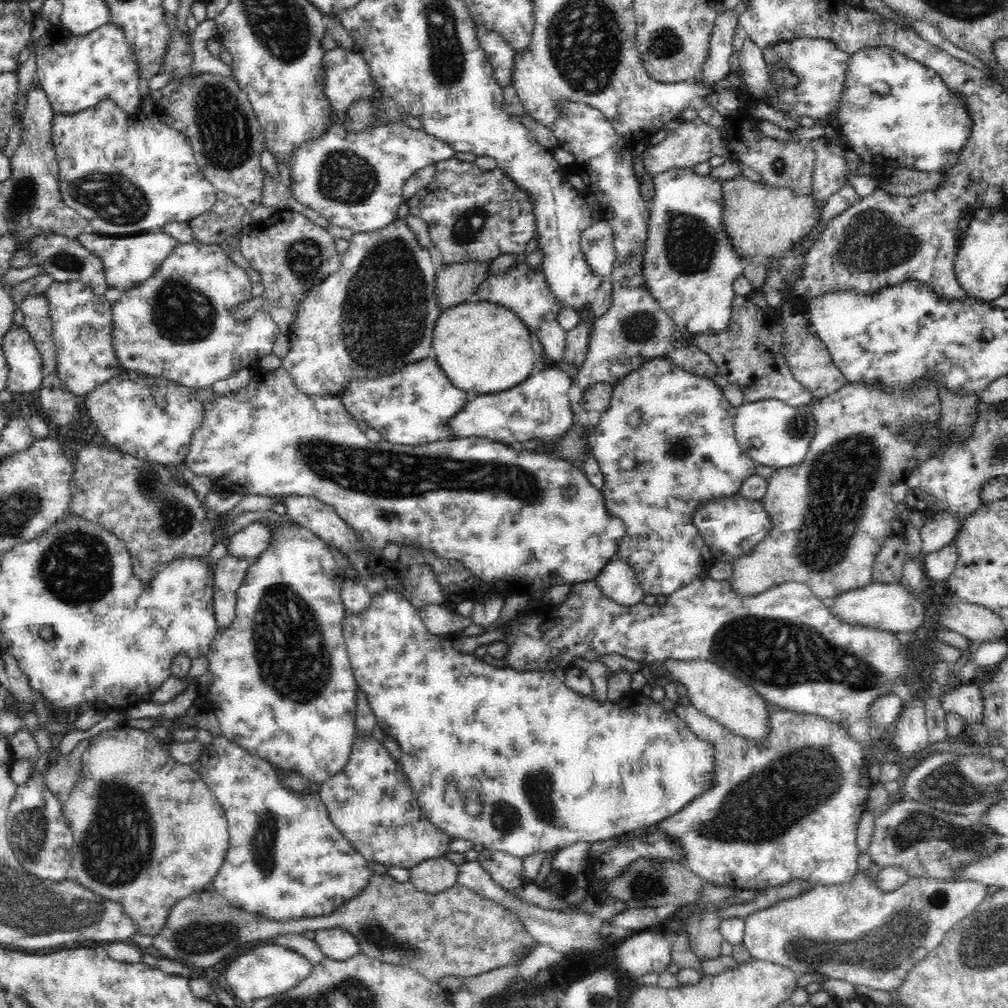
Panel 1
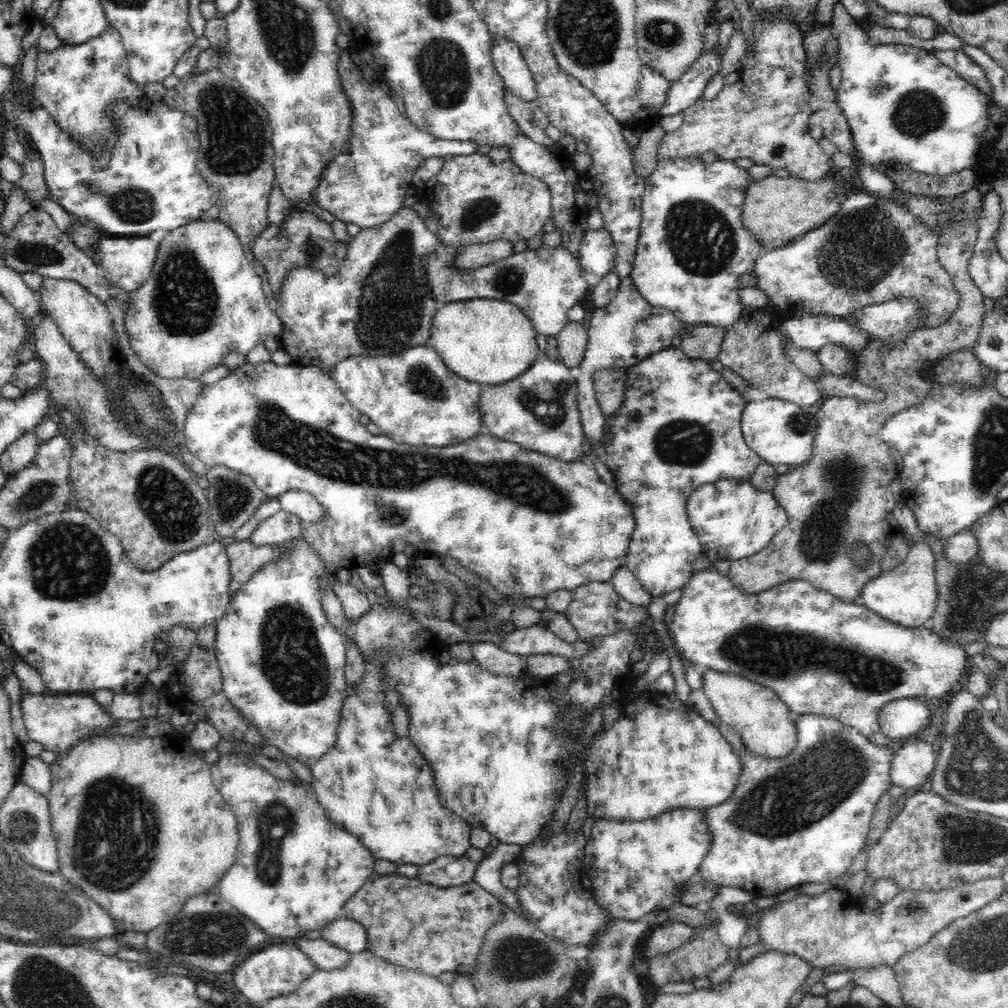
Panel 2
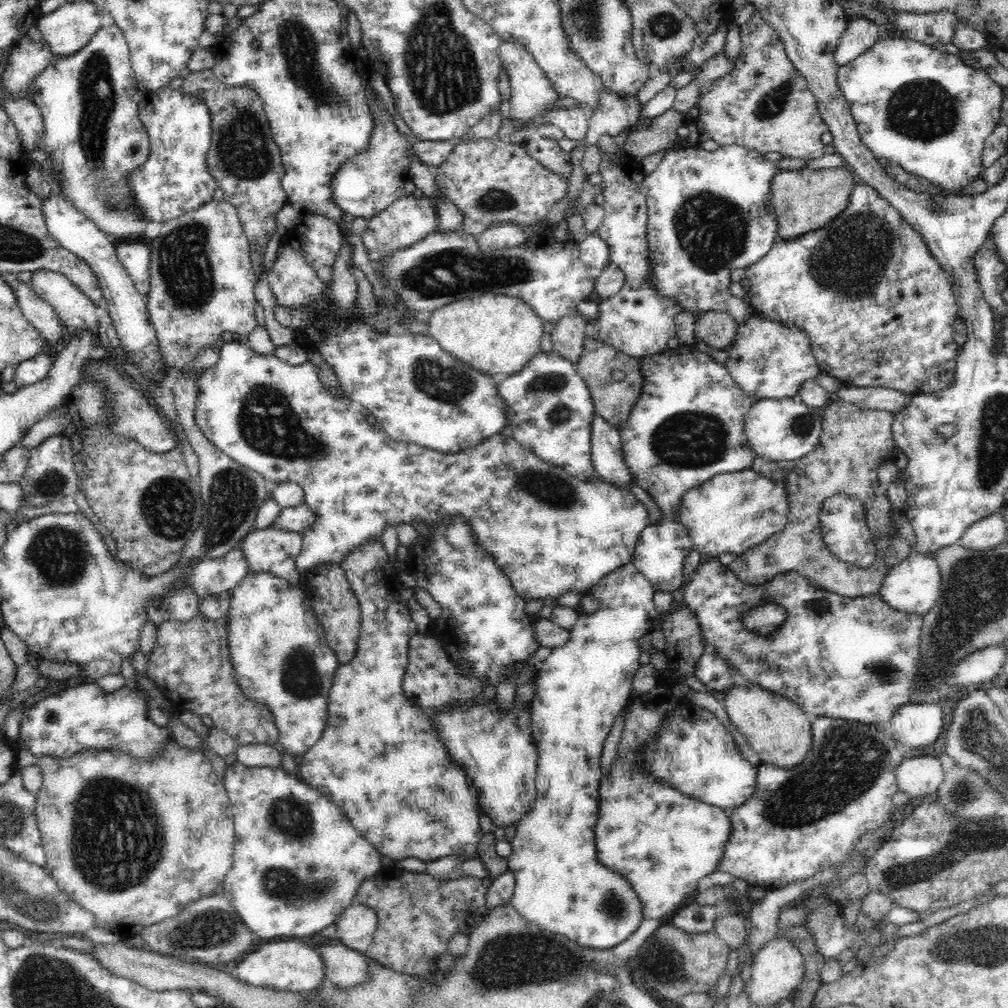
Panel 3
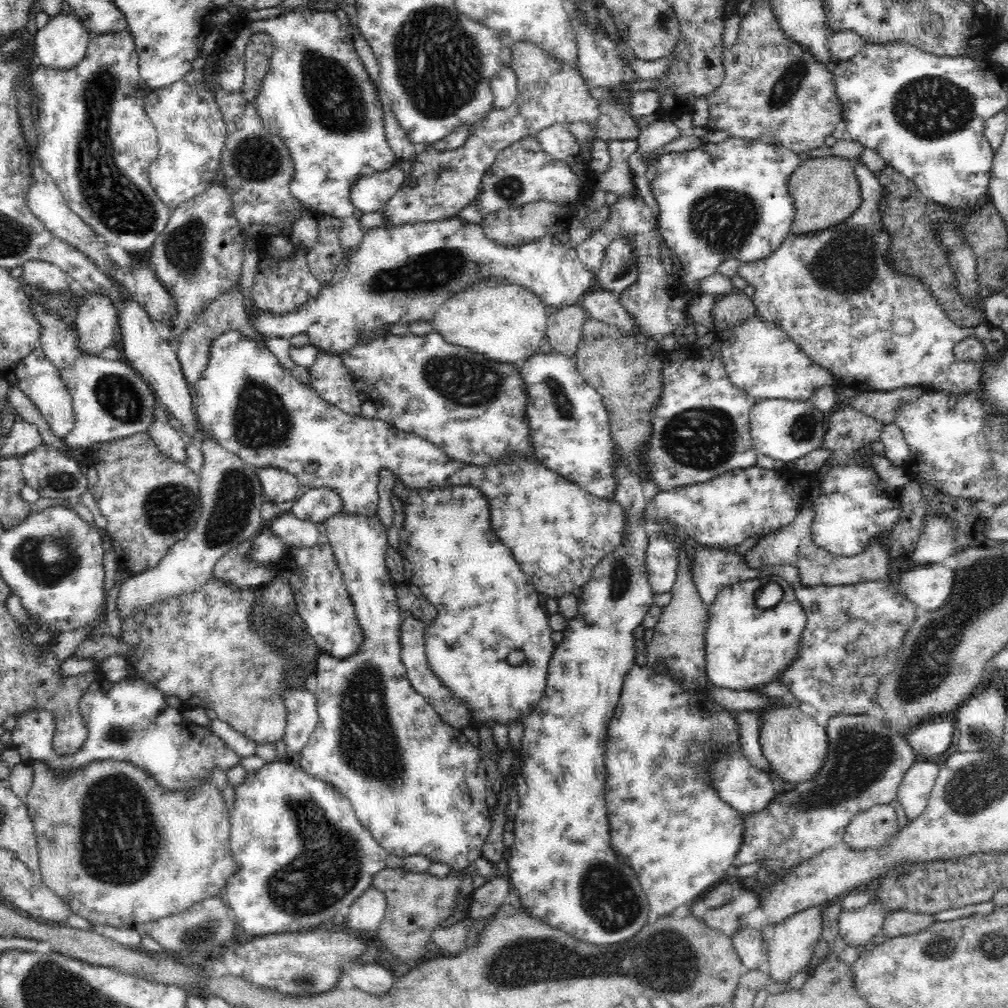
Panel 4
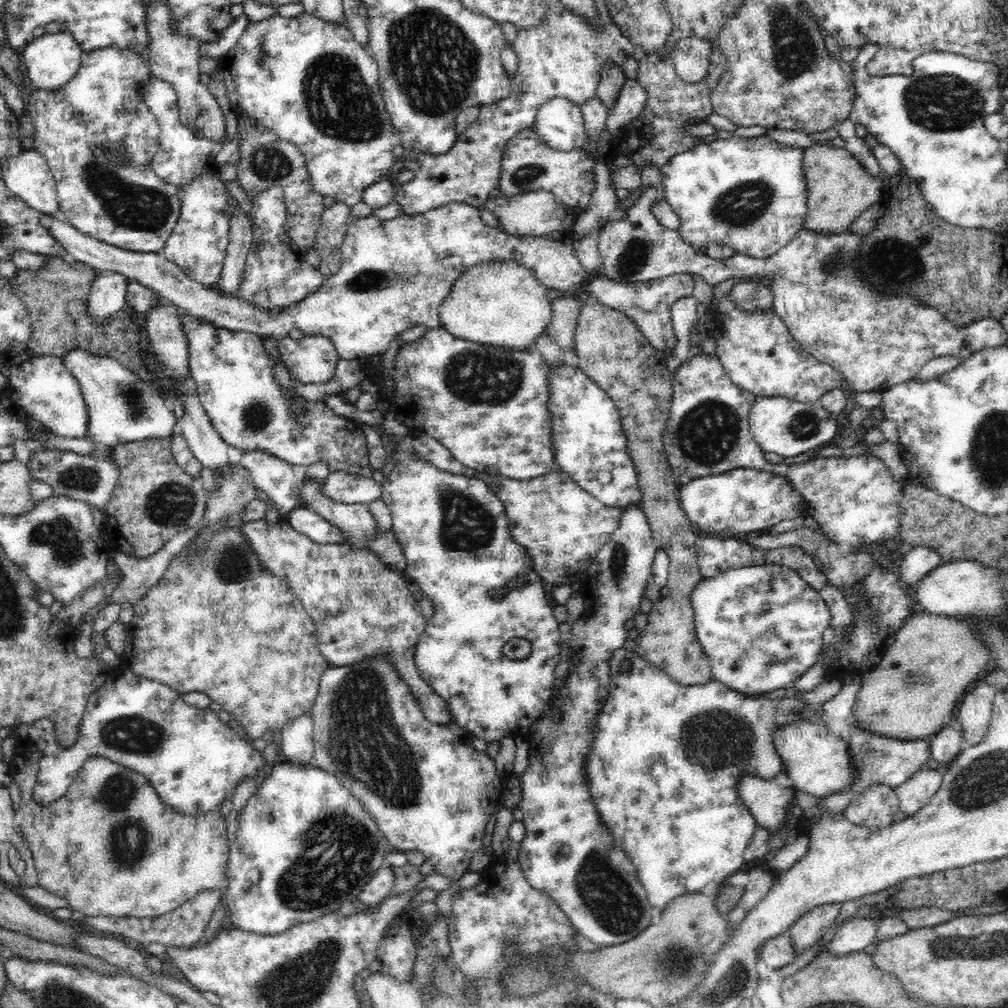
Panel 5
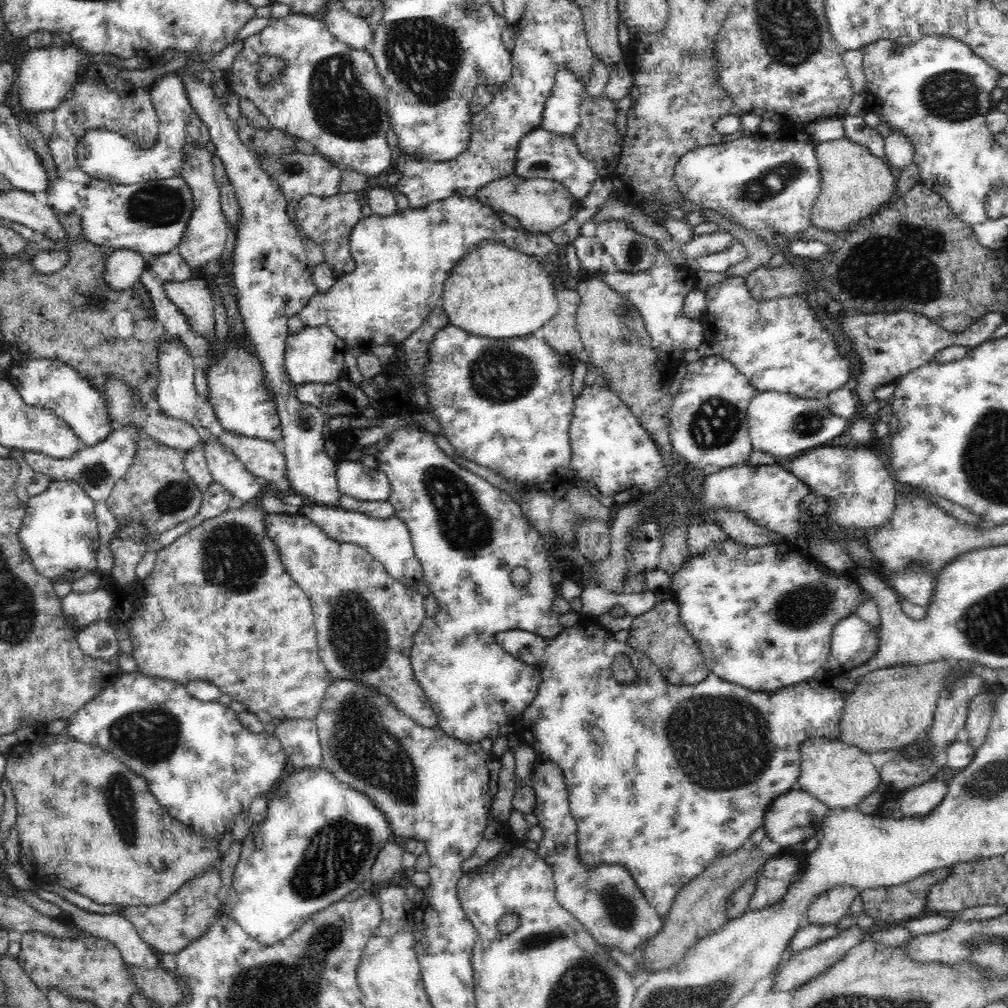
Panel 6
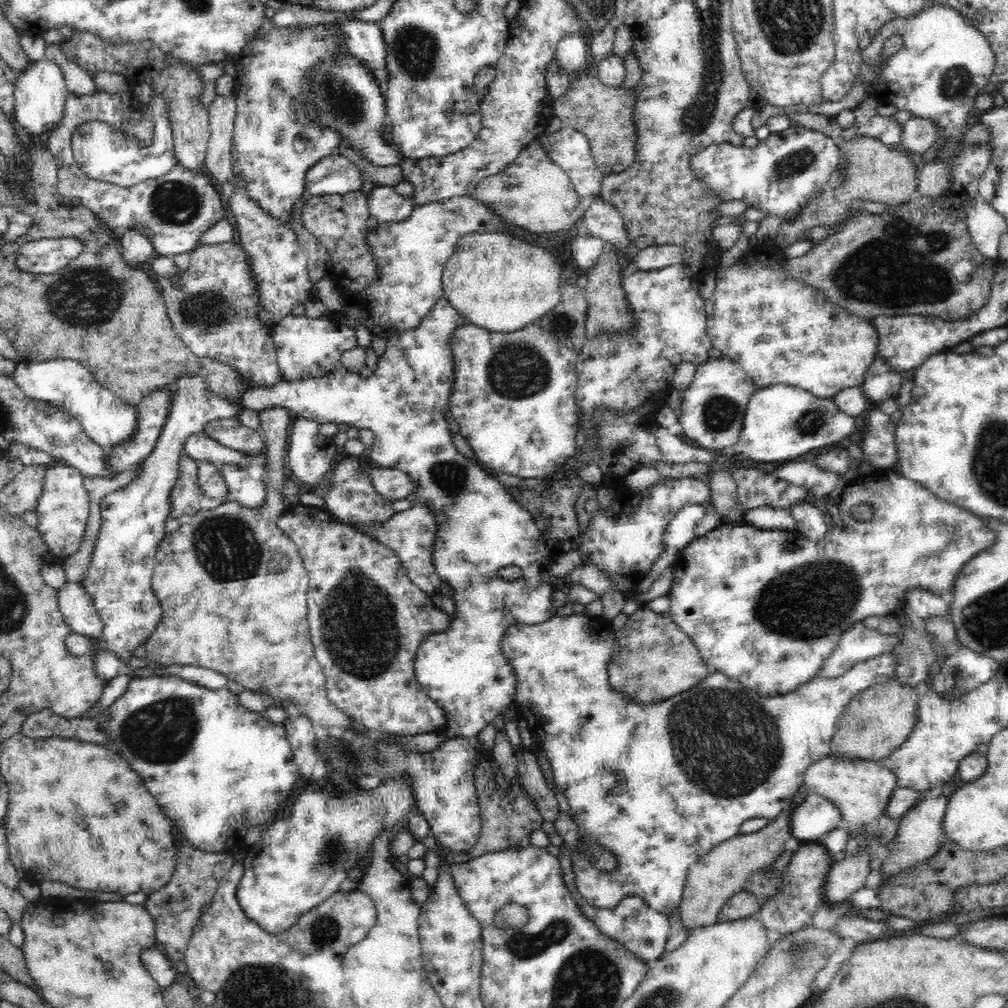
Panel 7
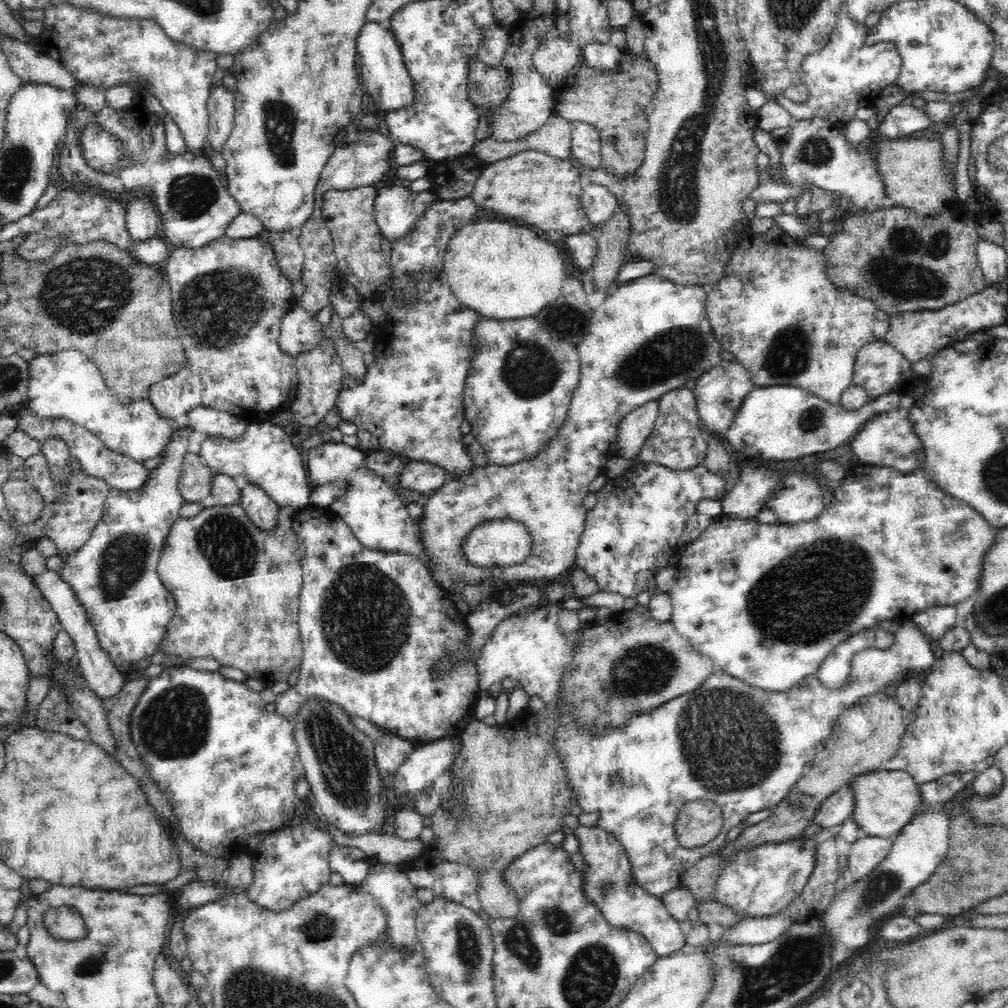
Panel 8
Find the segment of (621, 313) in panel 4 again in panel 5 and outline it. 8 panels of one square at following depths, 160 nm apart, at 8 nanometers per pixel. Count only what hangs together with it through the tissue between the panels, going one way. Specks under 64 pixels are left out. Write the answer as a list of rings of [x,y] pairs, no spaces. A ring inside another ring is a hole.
[[[686,273],[662,275],[660,278],[641,279],[640,282],[616,282],[615,279],[606,278],[598,274],[587,286],[588,294],[595,295],[599,302],[608,307],[622,310],[631,318],[635,325],[655,349],[669,352],[677,343],[671,319],[671,306],[685,296],[690,296],[694,290],[694,278]]]

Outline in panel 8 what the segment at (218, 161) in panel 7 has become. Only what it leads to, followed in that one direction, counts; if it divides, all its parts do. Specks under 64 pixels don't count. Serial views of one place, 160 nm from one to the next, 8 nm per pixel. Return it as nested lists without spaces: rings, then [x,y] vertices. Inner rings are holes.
[[[222,85],[212,87],[207,100],[208,132],[207,140],[211,150],[222,152],[221,144],[232,130],[234,118],[234,93]]]

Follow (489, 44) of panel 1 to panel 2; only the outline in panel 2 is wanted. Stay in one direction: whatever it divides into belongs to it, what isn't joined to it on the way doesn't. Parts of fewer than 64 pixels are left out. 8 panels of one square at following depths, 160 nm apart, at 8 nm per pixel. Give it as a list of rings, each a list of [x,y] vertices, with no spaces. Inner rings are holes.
[[[498,37],[494,38],[493,44],[491,59],[503,78],[505,88],[522,100],[534,101],[538,96],[537,86],[520,47],[514,42]]]

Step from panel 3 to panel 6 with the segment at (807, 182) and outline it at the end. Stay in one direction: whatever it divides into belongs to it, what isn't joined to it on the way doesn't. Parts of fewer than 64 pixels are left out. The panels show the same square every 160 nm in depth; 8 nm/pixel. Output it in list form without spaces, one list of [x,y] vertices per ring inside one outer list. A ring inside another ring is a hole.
[[[846,137],[828,140],[816,144],[816,153],[823,177],[823,186],[811,208],[810,224],[816,228],[841,234],[894,198],[898,173],[884,157],[874,156],[863,143],[852,142]]]

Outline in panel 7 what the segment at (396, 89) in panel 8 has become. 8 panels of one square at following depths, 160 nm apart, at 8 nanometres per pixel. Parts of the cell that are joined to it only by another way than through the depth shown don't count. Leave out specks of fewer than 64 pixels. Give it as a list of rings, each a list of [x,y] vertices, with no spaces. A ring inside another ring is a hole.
[[[348,20],[342,28],[346,47],[352,56],[364,61],[365,68],[378,79],[377,84],[390,81],[390,69],[387,66],[388,46],[378,22]]]

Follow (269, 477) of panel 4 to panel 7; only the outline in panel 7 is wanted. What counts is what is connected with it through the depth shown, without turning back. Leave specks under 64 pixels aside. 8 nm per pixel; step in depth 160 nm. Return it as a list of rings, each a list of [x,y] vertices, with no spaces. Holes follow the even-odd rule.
[[[236,418],[212,419],[205,424],[204,433],[222,446],[244,455],[262,455],[267,449],[263,436]]]

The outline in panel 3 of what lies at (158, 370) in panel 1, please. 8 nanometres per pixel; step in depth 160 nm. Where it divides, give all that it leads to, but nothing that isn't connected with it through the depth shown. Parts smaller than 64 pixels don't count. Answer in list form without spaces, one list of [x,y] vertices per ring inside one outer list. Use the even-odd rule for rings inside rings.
[[[209,199],[192,210],[162,223],[158,237],[148,242],[151,250],[151,290],[146,296],[149,318],[159,339],[159,351],[176,370],[192,366],[194,358],[210,346],[220,345],[225,337],[245,341],[258,326],[256,320],[255,274],[250,263],[250,248],[236,207],[227,199]]]

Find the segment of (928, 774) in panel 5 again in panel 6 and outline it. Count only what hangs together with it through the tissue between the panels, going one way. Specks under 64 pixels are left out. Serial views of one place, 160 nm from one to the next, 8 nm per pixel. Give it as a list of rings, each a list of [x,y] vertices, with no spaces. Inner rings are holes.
[[[932,780],[918,788],[906,789],[899,798],[899,809],[905,817],[926,817],[947,793],[944,781]]]

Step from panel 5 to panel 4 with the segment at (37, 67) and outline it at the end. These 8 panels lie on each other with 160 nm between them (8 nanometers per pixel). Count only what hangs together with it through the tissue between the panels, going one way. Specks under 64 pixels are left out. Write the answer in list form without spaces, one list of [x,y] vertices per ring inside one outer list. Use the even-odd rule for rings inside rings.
[[[58,13],[34,36],[38,64],[68,70],[80,62],[91,42],[88,30],[72,14]]]

